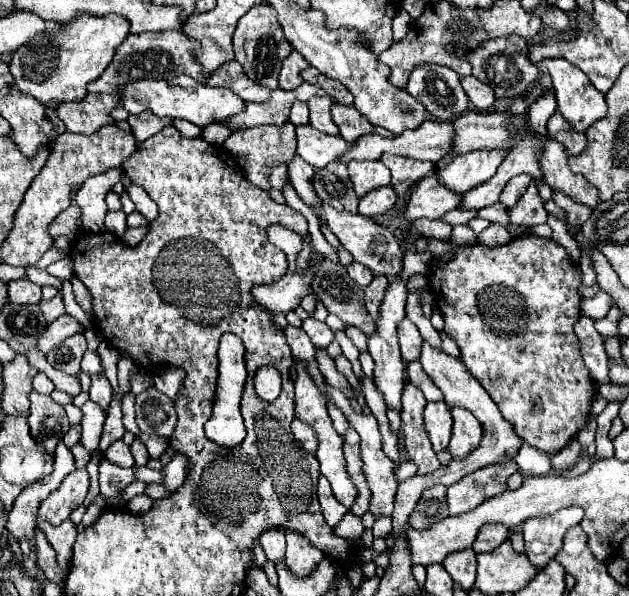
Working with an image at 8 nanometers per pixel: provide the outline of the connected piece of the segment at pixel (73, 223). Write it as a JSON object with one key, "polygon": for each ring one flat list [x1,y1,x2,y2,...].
{"polygon":[[72,198,72,204,68,210,64,210,48,228,48,234,52,238,58,238,62,234,76,234,78,228,80,228,80,216,78,216,78,208,76,208,76,202]]}

